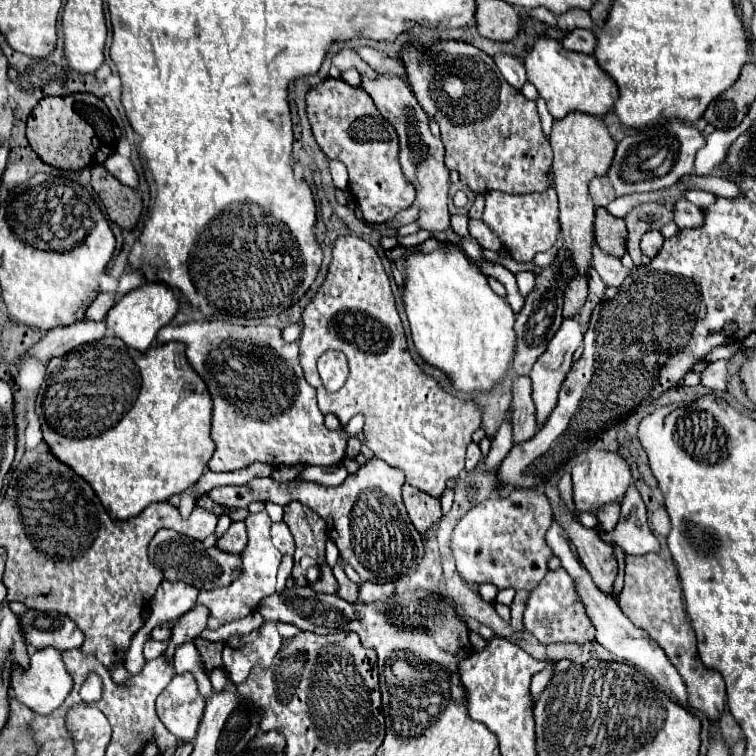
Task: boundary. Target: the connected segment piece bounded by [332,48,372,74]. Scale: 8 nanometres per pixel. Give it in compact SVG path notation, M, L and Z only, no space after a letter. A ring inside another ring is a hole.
M342 48L338 54L334 54L332 56L332 64L340 72L344 72L344 70L348 70L348 68L354 66L356 70L360 70L360 74L372 74L372 68L366 62L362 62L360 56L354 50L350 50L350 48Z

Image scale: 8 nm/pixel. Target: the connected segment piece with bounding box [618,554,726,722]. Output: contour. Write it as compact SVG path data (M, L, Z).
M658 554L644 556L626 556L626 572L624 572L624 590L620 592L618 604L622 612L642 630L648 632L652 640L660 644L670 662L676 666L680 676L688 686L690 704L698 708L710 722L718 722L726 708L726 688L724 680L718 672L706 670L698 650L696 636L690 624L690 618L684 610L682 590L678 582L678 570L672 560L662 560Z

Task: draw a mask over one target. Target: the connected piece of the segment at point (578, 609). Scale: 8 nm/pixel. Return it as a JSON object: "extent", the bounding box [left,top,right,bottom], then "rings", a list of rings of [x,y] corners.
{"extent":[524,568,596,644],"rings":[[[558,568],[548,572],[544,580],[530,592],[526,610],[524,610],[524,630],[534,634],[542,644],[588,644],[596,640],[596,628],[586,614],[586,608],[578,596],[574,578],[564,570]]]}

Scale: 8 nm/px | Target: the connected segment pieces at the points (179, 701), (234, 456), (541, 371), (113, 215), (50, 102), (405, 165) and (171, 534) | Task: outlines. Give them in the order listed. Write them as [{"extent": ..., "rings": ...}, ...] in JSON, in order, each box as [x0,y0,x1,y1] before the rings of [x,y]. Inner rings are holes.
[{"extent":[156,674,204,742],"rings":[[[176,674],[170,686],[156,698],[160,722],[182,742],[196,738],[196,728],[204,712],[204,700],[198,694],[192,674]]]},{"extent":[156,320,346,472],"rings":[[[214,320],[214,322],[188,322],[188,324],[182,324],[182,326],[164,326],[156,338],[156,344],[166,344],[166,342],[182,342],[186,346],[186,358],[190,362],[190,366],[196,370],[196,374],[206,382],[206,388],[212,396],[212,440],[216,444],[216,450],[214,450],[214,456],[212,460],[208,462],[208,468],[212,472],[234,472],[234,470],[240,470],[240,468],[246,468],[254,462],[266,462],[266,464],[272,464],[272,466],[294,466],[294,464],[314,464],[314,466],[334,466],[334,464],[340,464],[340,460],[344,458],[344,450],[346,450],[346,434],[344,430],[340,428],[338,432],[332,432],[326,428],[324,424],[324,414],[320,412],[318,408],[318,402],[316,402],[316,388],[312,388],[306,380],[304,380],[304,374],[302,374],[302,368],[300,368],[300,362],[298,362],[298,342],[292,342],[292,344],[286,344],[280,336],[280,328],[272,328],[272,326],[238,326],[238,324],[230,324],[230,322],[220,322],[220,320]]]},{"extent":[530,318,584,426],"rings":[[[572,318],[564,320],[560,330],[554,334],[554,338],[548,344],[548,348],[536,360],[536,364],[534,364],[532,372],[530,372],[530,378],[532,378],[532,398],[534,398],[534,404],[536,404],[536,422],[538,422],[538,426],[544,426],[544,420],[548,420],[548,416],[556,408],[558,392],[562,388],[562,382],[564,382],[566,374],[570,372],[572,354],[578,348],[578,344],[582,342],[582,334],[584,334],[584,330],[582,330],[582,326],[576,320],[572,320]]]},{"extent":[90,164,142,230],"rings":[[[98,164],[90,166],[90,172],[92,172],[92,188],[106,206],[110,220],[116,222],[120,228],[132,230],[142,214],[140,194],[134,188],[120,184],[116,178],[112,178],[112,174],[108,174]]]},{"extent":[26,94,96,170],"rings":[[[80,94],[70,96],[46,96],[40,100],[40,104],[34,108],[34,112],[28,118],[26,136],[32,146],[32,150],[50,166],[64,168],[64,170],[80,170],[84,166],[94,164],[96,150],[92,148],[92,138],[96,136],[94,128],[88,124],[88,120],[78,112],[78,100]]]},{"extent":[362,74,450,234],"rings":[[[378,74],[376,78],[362,78],[362,88],[372,96],[378,112],[396,128],[400,136],[400,164],[408,182],[416,190],[418,206],[418,226],[432,234],[450,230],[450,212],[448,212],[448,168],[444,164],[444,146],[438,138],[432,136],[428,126],[428,116],[416,102],[410,86],[400,76]]]},{"extent":[148,530,240,590],"rings":[[[158,530],[158,534],[150,542],[148,554],[150,554],[152,562],[162,568],[166,580],[176,582],[178,578],[186,578],[198,590],[214,590],[214,588],[228,586],[240,572],[240,556],[238,554],[222,552],[216,546],[206,548],[200,540],[182,536],[174,530]]]}]

